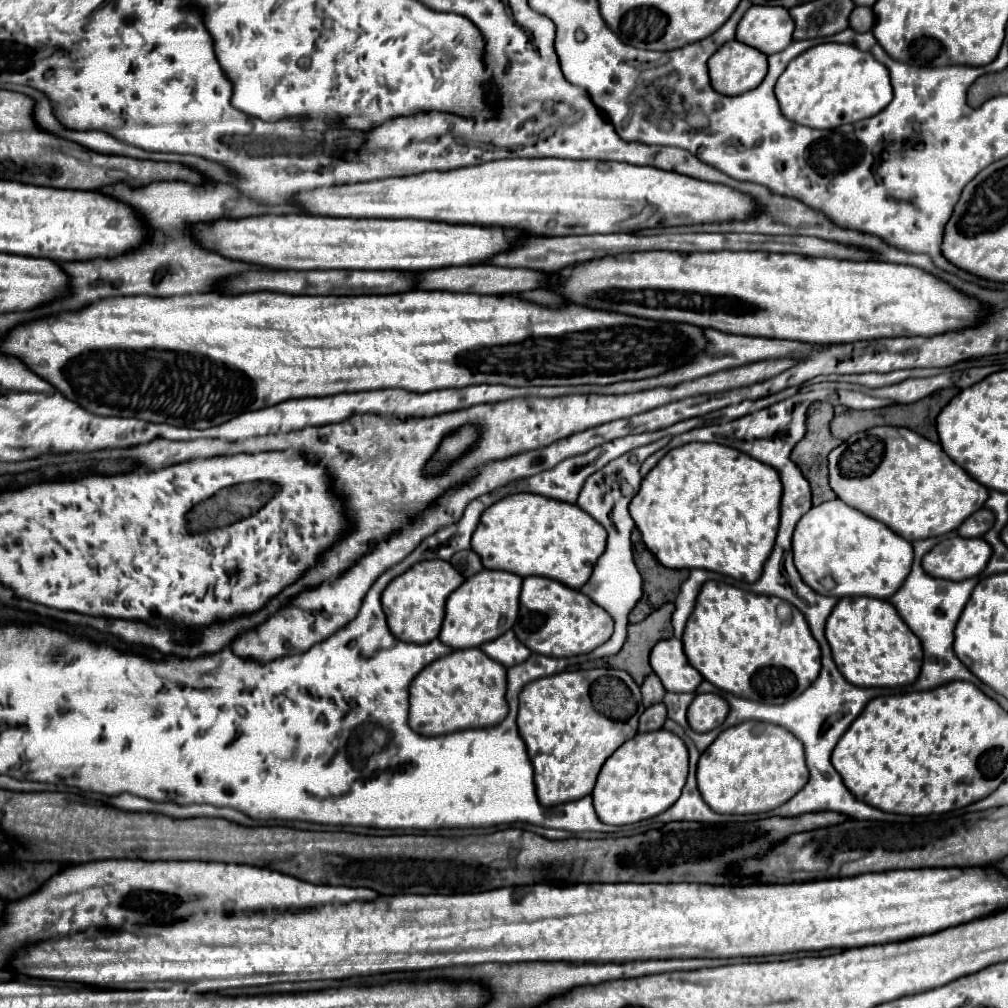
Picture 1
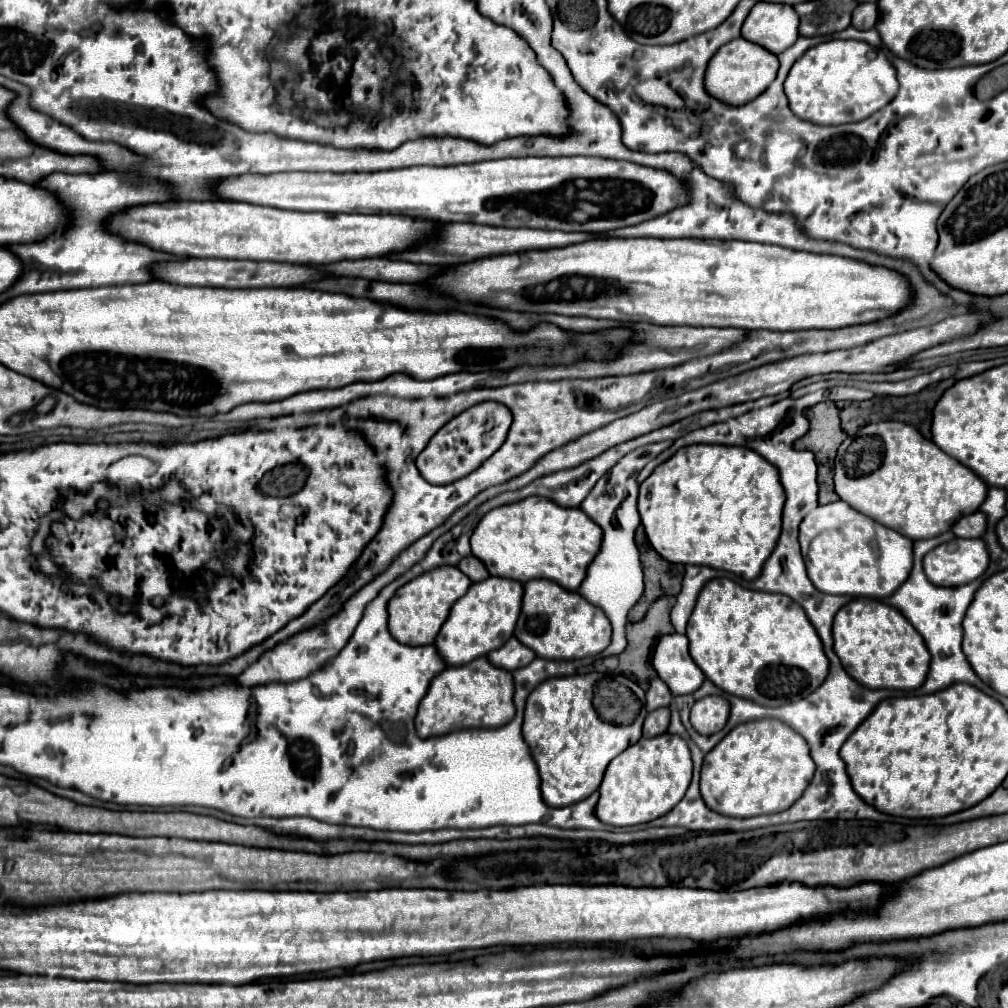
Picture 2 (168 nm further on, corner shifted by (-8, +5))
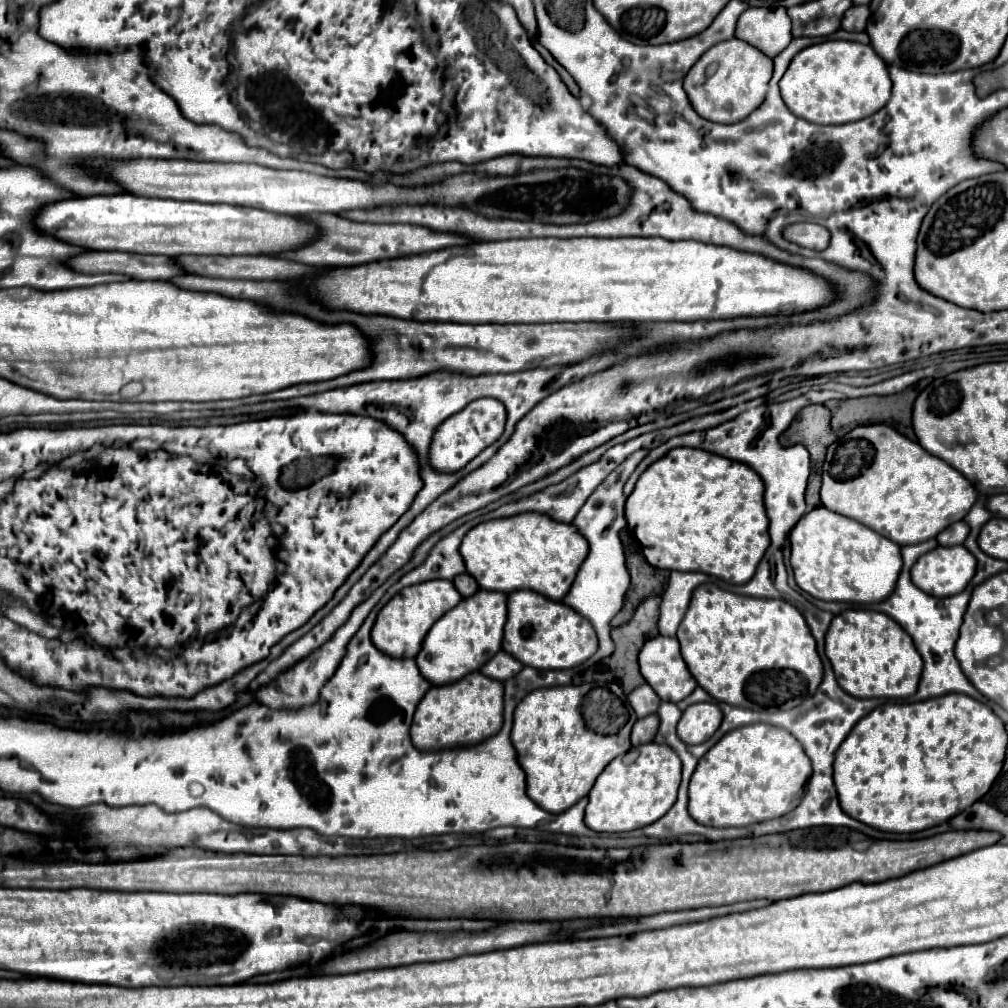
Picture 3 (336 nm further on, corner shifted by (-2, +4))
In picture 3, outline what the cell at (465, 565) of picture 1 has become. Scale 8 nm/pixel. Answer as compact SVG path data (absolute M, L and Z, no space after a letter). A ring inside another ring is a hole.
M461 573L461 575L457 575L457 577L453 579L453 583L455 583L457 591L459 591L463 597L469 597L469 595L473 595L473 593L479 589L477 581L475 581L469 573Z

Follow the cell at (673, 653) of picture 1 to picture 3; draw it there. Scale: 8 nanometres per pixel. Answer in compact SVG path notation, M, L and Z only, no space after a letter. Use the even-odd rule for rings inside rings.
M657 635L647 639L639 653L639 667L661 701L679 703L697 687L681 657L677 637Z

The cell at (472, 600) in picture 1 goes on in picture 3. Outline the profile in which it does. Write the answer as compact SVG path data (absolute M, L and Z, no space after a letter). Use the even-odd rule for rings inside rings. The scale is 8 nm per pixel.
M479 589L473 597L465 597L457 607L447 611L427 633L417 665L425 679L433 685L445 685L461 679L465 673L477 671L493 653L501 649L503 625L507 621L507 595Z

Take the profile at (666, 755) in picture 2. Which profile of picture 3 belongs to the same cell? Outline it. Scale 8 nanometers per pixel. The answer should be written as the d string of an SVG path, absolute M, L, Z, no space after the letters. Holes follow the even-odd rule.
M661 743L639 745L639 757L635 763L625 765L621 757L613 759L597 777L589 803L585 809L585 823L599 833L621 833L637 827L645 827L661 819L677 801L677 789L681 783L681 759L669 747Z

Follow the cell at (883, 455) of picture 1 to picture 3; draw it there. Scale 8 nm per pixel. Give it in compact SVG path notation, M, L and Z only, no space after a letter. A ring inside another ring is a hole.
M885 423L859 425L851 429L845 437L829 445L827 459L823 463L823 505L867 525L901 547L933 539L953 521L961 521L977 501L977 495L977 489L973 489L973 485L969 485L969 481L965 481L957 469L927 453L919 443L907 439L895 427Z

